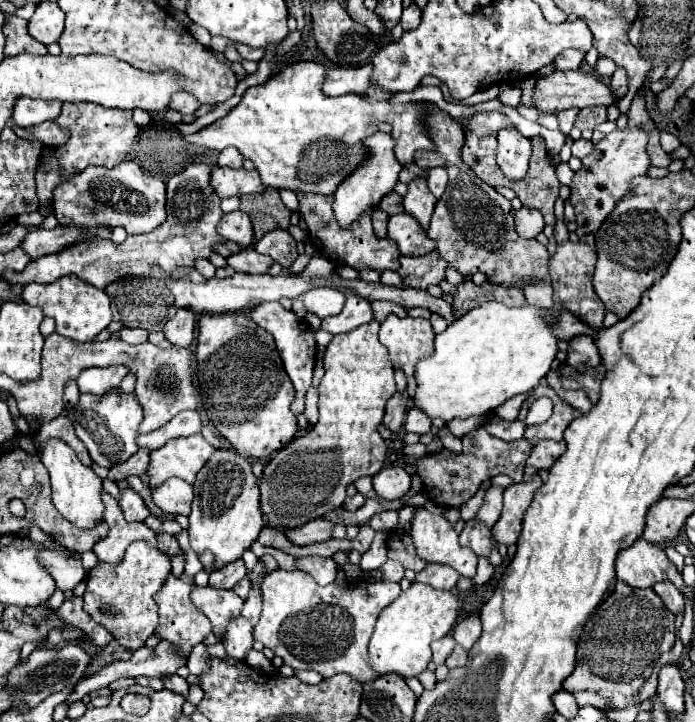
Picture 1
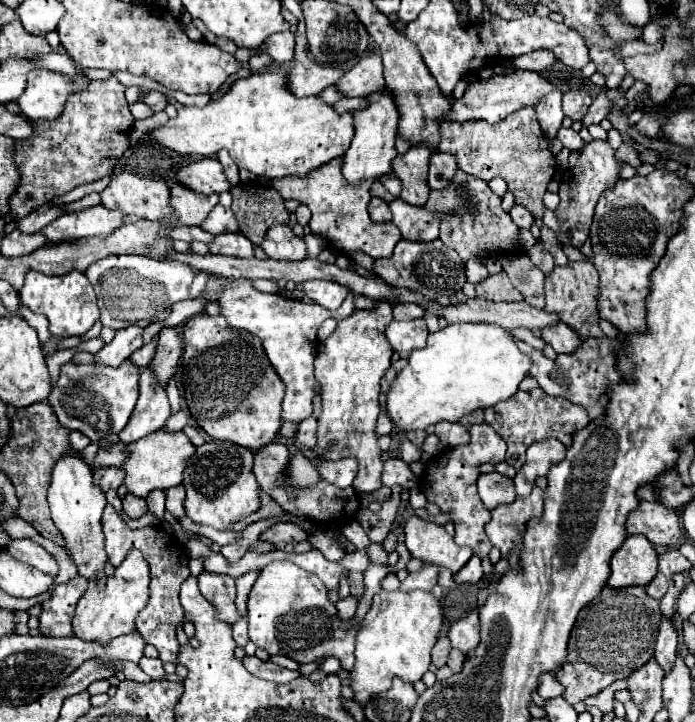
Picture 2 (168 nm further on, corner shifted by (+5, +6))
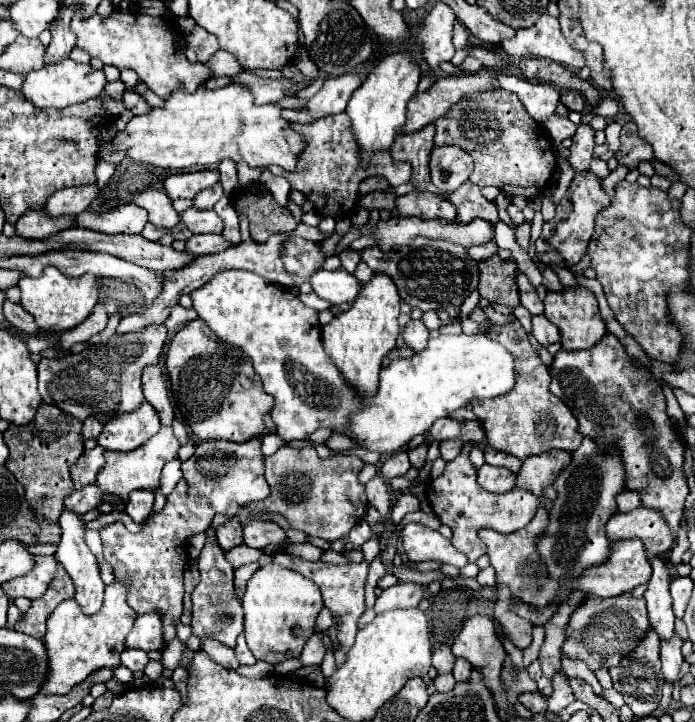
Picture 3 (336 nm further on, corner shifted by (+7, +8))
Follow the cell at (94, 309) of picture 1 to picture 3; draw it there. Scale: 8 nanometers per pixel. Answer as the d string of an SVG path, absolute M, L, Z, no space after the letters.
M46 267L40 277L22 277L18 287L22 291L20 305L36 319L36 325L48 333L64 333L74 329L92 313L98 303L98 291L94 287L92 275L70 279L56 267Z

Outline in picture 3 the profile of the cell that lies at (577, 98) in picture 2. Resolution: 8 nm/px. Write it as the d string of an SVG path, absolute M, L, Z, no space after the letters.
M566 91L560 101L562 101L570 111L578 111L578 113L582 113L582 111L584 111L584 105L586 105L582 93L578 93L578 91Z

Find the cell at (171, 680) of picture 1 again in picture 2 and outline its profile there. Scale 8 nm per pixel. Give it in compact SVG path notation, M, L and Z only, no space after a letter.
M142 657L140 663L138 663L146 675L150 675L154 681L162 679L164 677L164 669L162 669L162 661L160 659L148 659L148 657Z

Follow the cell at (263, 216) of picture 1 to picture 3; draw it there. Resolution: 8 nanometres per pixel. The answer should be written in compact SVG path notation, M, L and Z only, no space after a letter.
M262 183L244 187L234 199L234 209L238 211L238 215L248 217L250 235L256 243L266 243L270 235L292 233L296 229L292 213L280 207Z

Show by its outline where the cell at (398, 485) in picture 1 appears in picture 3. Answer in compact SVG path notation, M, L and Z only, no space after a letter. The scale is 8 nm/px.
M396 451L392 453L380 467L380 473L384 479L392 479L398 475L406 475L406 471L410 469L410 461L408 461L408 453L406 451Z

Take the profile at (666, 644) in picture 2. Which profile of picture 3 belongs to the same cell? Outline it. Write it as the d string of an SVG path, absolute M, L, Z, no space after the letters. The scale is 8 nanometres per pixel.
M650 557L652 577L648 581L648 591L644 593L650 627L658 633L660 639L670 639L674 635L674 613L672 597L668 591L670 571L660 557Z

